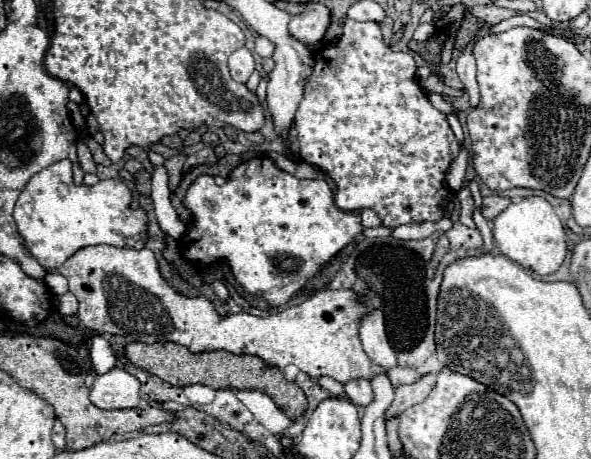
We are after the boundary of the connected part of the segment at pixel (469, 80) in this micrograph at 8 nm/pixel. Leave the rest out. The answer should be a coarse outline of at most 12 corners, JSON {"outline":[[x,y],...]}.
{"outline":[[462,53],[456,71],[470,95],[472,107],[480,103],[476,61]]}

